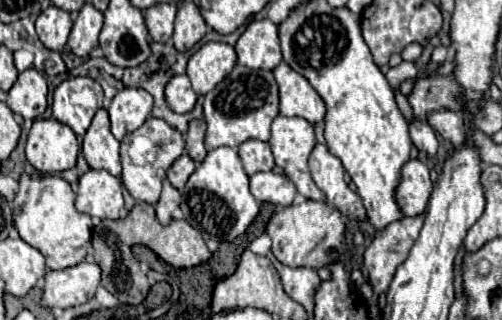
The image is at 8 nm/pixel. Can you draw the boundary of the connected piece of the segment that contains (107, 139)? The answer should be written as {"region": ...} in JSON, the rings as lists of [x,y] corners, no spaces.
{"region":[[[105,107],[97,111],[83,137],[83,157],[87,159],[91,169],[105,169],[115,177],[121,175],[119,141],[111,133],[109,115]]]}

